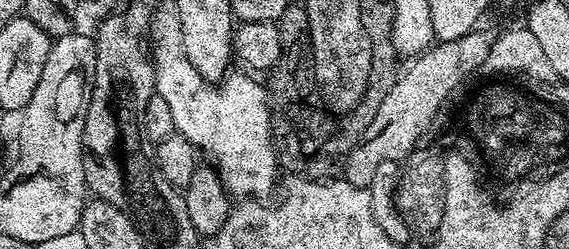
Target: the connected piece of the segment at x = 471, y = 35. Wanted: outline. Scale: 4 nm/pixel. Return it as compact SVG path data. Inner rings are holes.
M483 27L461 35L461 39L449 39L432 44L422 53L414 58L407 70L400 72L396 76L393 87L389 95L381 102L381 107L377 107L377 115L373 115L374 124L371 125L370 133L367 133L368 141L364 147L355 150L354 155L348 157L348 167L345 170L345 180L353 187L361 187L370 190L373 183L373 175L377 172L377 167L385 163L391 157L399 157L400 153L405 153L409 157L415 152L417 146L424 140L423 132L431 125L431 120L439 113L439 108L447 101L447 96L466 79L470 73L479 73L481 63L485 63L485 55L489 55L489 47L495 42L496 34L486 33Z

